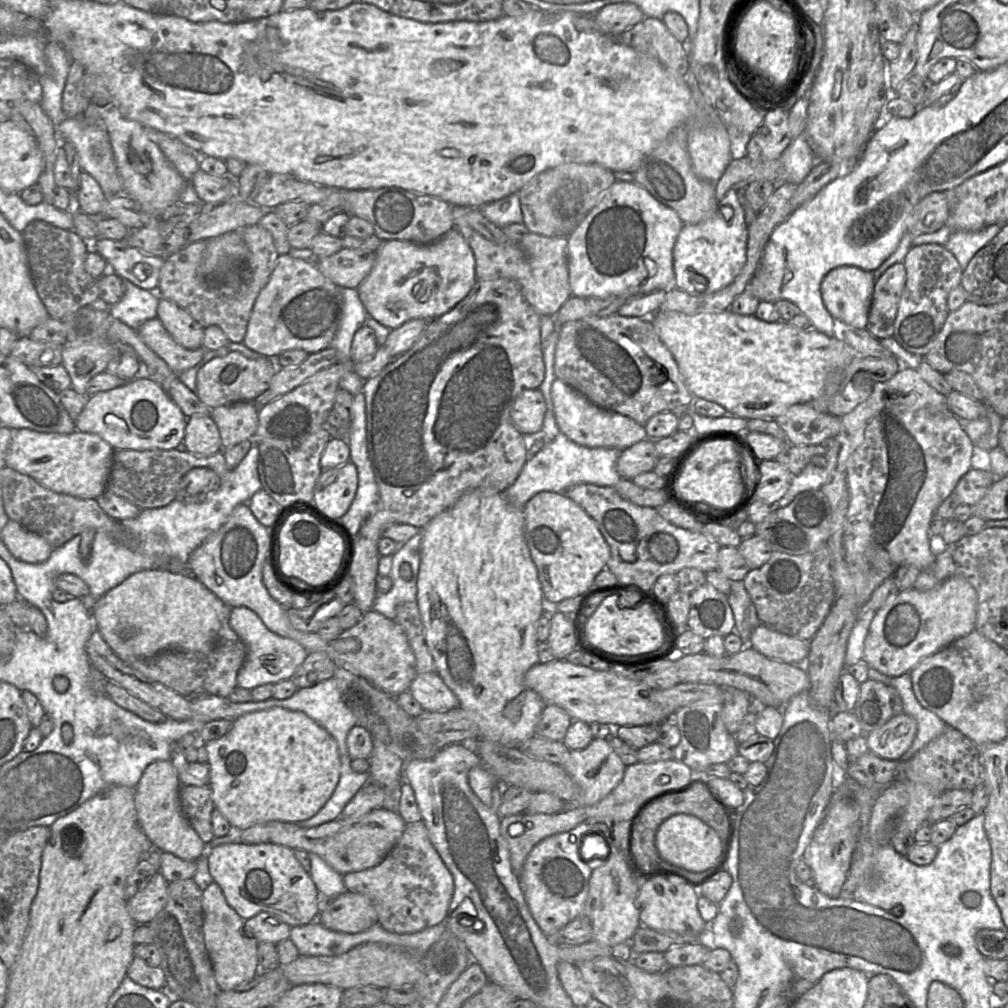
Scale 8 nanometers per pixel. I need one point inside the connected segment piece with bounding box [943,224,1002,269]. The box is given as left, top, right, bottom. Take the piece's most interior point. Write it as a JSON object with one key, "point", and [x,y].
{"point":[963,245]}

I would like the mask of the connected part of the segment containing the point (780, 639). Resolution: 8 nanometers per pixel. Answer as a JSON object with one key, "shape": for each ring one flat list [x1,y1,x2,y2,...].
{"shape":[[765,624,754,628,749,645,767,657,789,664,802,664,809,654,809,640,783,634]]}

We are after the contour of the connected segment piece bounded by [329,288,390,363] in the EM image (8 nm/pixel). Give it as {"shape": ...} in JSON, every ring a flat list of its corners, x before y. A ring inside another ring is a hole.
{"shape":[[341,288,343,298,343,313,335,337,329,347,336,350,339,356,339,362,351,361,351,345,355,332,362,326,369,326,375,333,378,347,384,345,390,329,379,323,373,317,368,316,364,305,362,304,356,288]]}

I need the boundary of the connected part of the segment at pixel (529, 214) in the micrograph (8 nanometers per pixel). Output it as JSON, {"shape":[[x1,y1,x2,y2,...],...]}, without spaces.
{"shape":[[564,163,533,177,519,192,523,224,544,236,566,236,616,181,614,172,597,163]]}

